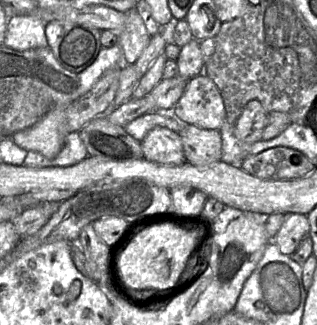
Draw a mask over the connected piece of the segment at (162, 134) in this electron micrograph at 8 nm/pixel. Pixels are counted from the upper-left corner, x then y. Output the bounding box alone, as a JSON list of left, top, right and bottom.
[141,127,186,165]

